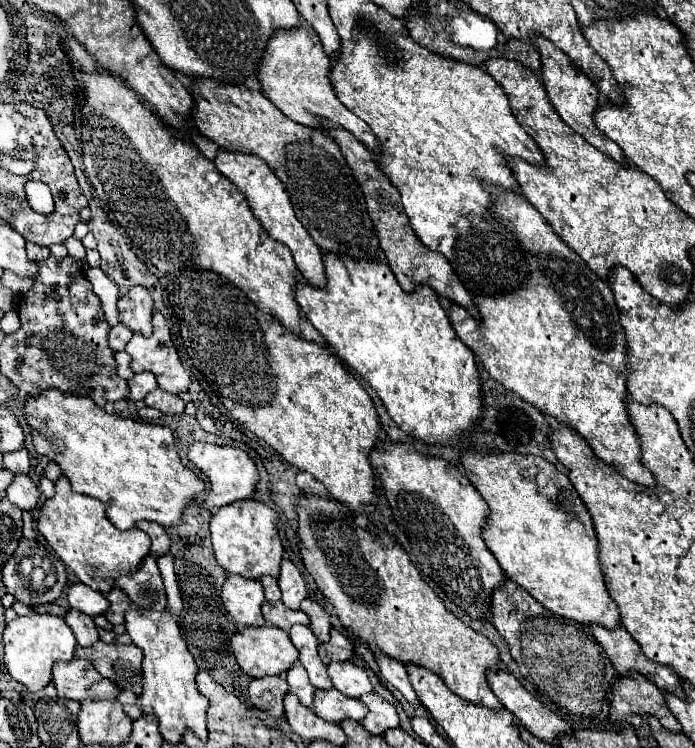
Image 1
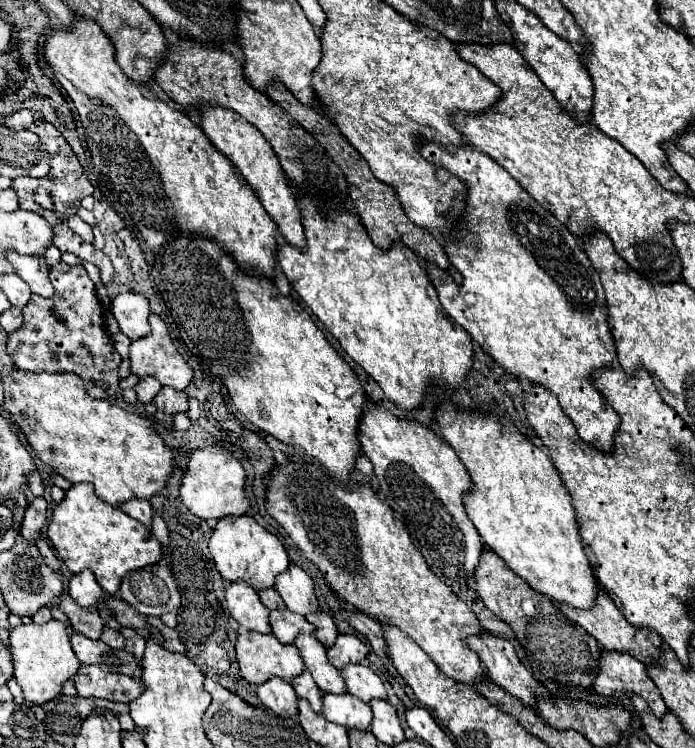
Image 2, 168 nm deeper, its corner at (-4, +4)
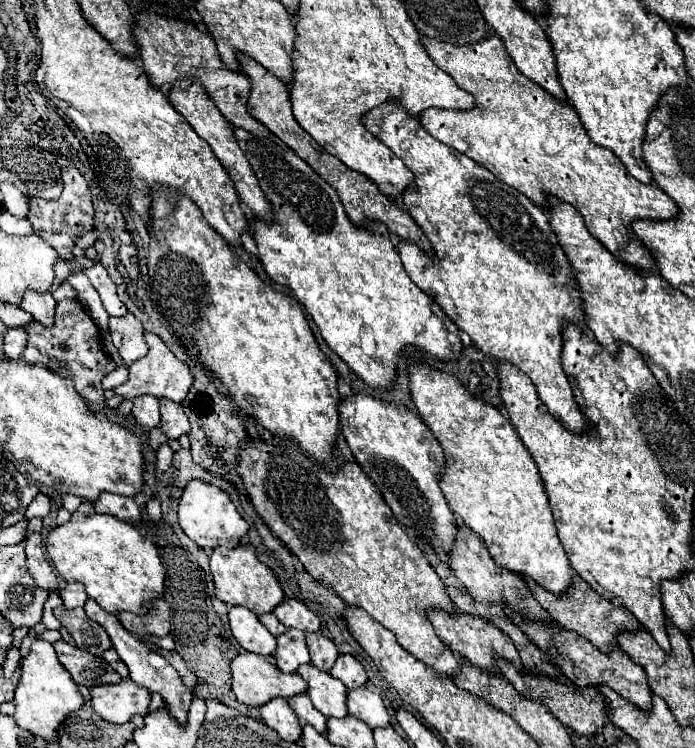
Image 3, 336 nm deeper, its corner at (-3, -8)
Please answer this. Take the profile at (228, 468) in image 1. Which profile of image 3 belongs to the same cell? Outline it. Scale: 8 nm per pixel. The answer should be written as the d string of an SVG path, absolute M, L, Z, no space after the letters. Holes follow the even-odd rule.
M191 480L179 500L179 524L183 532L199 544L203 550L213 550L217 546L237 546L241 538L247 534L249 524L237 512L231 496L215 484L203 480Z

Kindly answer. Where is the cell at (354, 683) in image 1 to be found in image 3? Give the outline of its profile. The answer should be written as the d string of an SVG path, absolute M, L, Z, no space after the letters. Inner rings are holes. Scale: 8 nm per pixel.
M367 688L349 690L347 706L349 706L349 714L363 720L369 728L389 726L389 714L383 698Z

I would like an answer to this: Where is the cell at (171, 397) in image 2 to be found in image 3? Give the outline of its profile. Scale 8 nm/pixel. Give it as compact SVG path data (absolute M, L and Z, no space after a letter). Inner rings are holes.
M161 398L161 430L167 438L179 438L189 432L189 418L185 416L183 406L169 398Z

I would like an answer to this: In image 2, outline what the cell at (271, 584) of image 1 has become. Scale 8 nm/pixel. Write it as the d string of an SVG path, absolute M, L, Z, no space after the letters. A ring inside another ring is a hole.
M274 588L262 590L258 596L260 596L260 602L264 602L264 606L266 606L268 610L284 610L284 608L286 608L284 602L282 602L282 598L278 596L278 592L276 592Z

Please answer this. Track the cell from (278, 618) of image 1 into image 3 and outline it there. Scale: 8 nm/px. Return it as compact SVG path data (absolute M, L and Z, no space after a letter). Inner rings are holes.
M289 628L285 634L277 636L275 660L283 672L297 672L299 664L309 662L309 648L305 640L305 632Z

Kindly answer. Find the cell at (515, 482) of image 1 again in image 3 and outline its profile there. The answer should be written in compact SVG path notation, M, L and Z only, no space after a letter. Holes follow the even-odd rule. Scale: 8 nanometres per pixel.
M423 364L409 366L409 388L423 422L443 446L447 470L439 484L451 510L483 538L499 566L533 578L555 596L565 596L573 568L557 536L537 464L517 436L505 406L495 408L473 398L457 378Z

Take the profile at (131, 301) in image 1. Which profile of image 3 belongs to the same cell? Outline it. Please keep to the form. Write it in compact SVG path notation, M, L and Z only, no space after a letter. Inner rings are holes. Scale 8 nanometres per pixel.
M127 312L121 318L109 318L109 332L111 332L111 340L115 348L119 350L127 366L147 354L143 326L131 312Z

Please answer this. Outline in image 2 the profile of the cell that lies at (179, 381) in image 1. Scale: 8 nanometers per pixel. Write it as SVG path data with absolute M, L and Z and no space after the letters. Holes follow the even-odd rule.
M150 314L150 326L152 326L152 332L148 336L132 342L132 346L130 346L130 364L132 364L130 372L136 374L138 378L154 376L162 386L170 386L174 390L184 390L190 384L192 376L194 376L192 368L186 364L186 360L176 350L162 318L156 316L156 314Z

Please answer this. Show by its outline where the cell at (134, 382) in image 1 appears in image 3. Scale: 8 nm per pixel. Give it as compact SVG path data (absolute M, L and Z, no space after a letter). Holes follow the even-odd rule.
M137 396L133 400L133 410L131 414L135 416L135 420L143 426L143 428L153 428L159 426L159 398L155 396Z

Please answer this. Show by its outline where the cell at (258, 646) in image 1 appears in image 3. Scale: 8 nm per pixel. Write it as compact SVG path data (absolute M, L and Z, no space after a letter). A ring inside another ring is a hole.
M241 652L231 660L231 688L233 688L239 702L243 702L247 706L261 706L261 704L267 704L269 700L273 700L277 696L291 698L291 696L295 696L299 692L305 692L307 682L297 672L295 674L281 672L277 668L273 656Z

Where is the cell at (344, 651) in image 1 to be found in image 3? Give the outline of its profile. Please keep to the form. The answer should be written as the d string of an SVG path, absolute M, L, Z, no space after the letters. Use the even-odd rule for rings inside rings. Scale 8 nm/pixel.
M341 654L335 662L335 666L331 668L331 676L339 678L349 690L351 688L359 688L365 686L367 682L367 674L365 668L359 664L359 660L355 660L351 654Z

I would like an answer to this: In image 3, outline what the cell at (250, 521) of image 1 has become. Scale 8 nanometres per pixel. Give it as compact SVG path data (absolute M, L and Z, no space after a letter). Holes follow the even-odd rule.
M239 544L235 548L215 548L211 552L211 576L215 582L215 596L229 606L245 606L253 614L261 616L271 612L275 604L283 602L283 590L275 572L257 558L257 550L251 544Z

